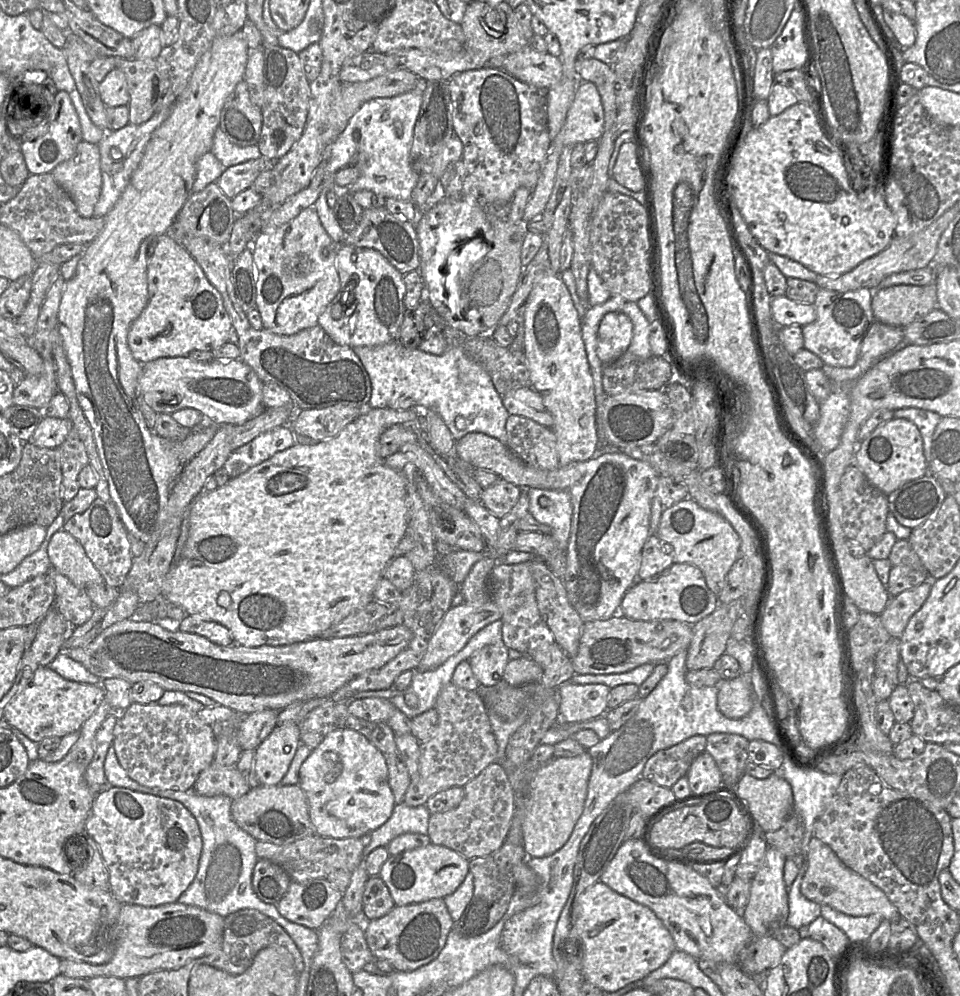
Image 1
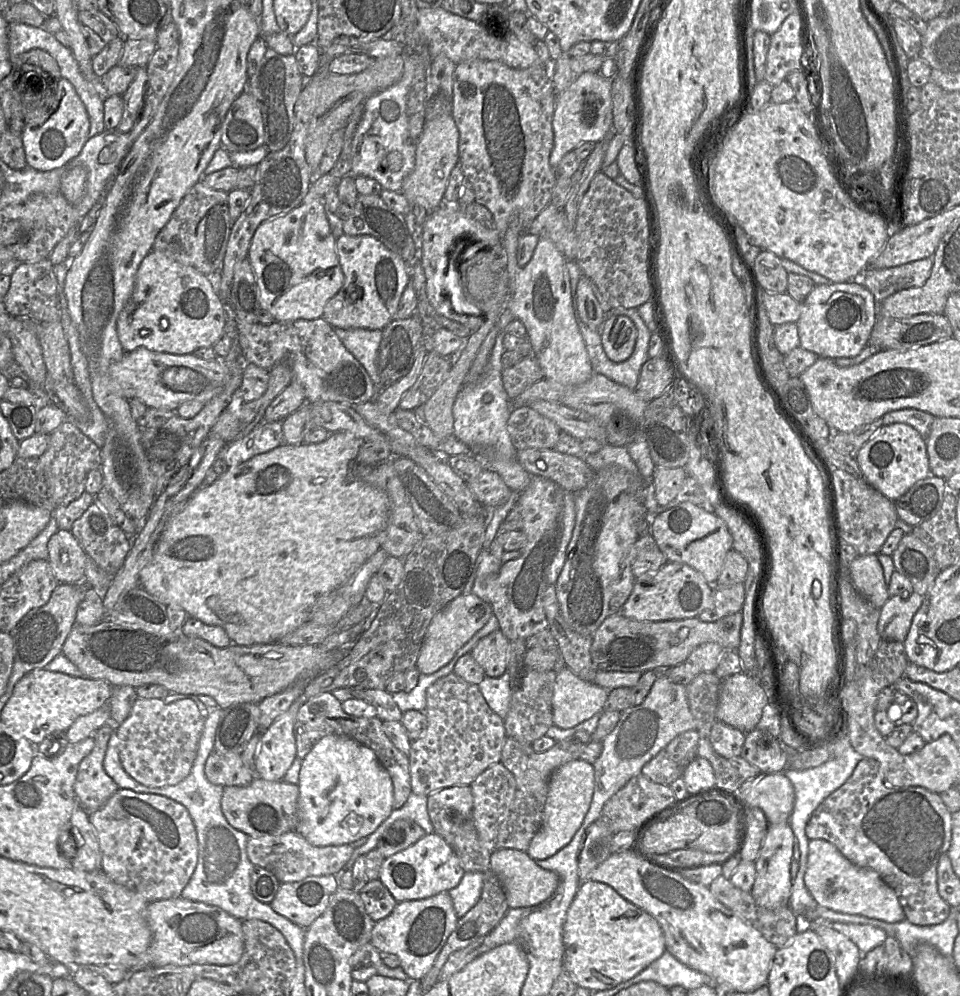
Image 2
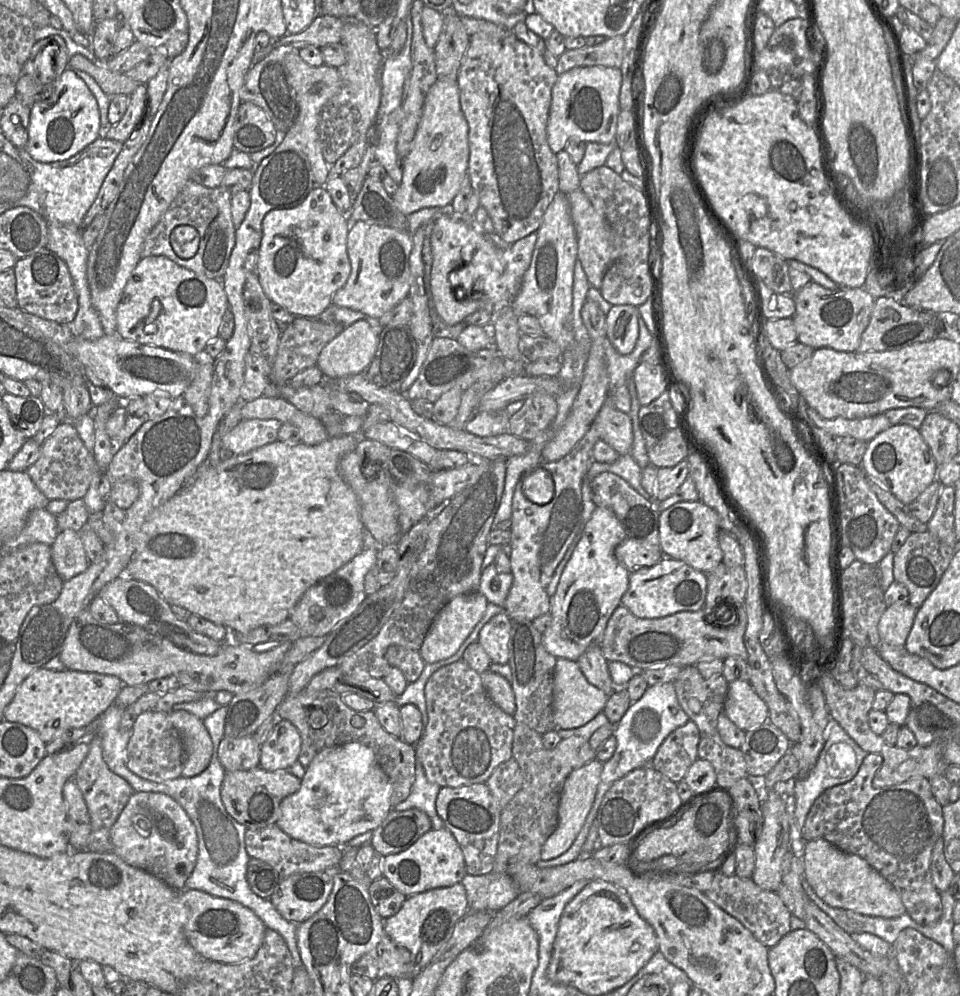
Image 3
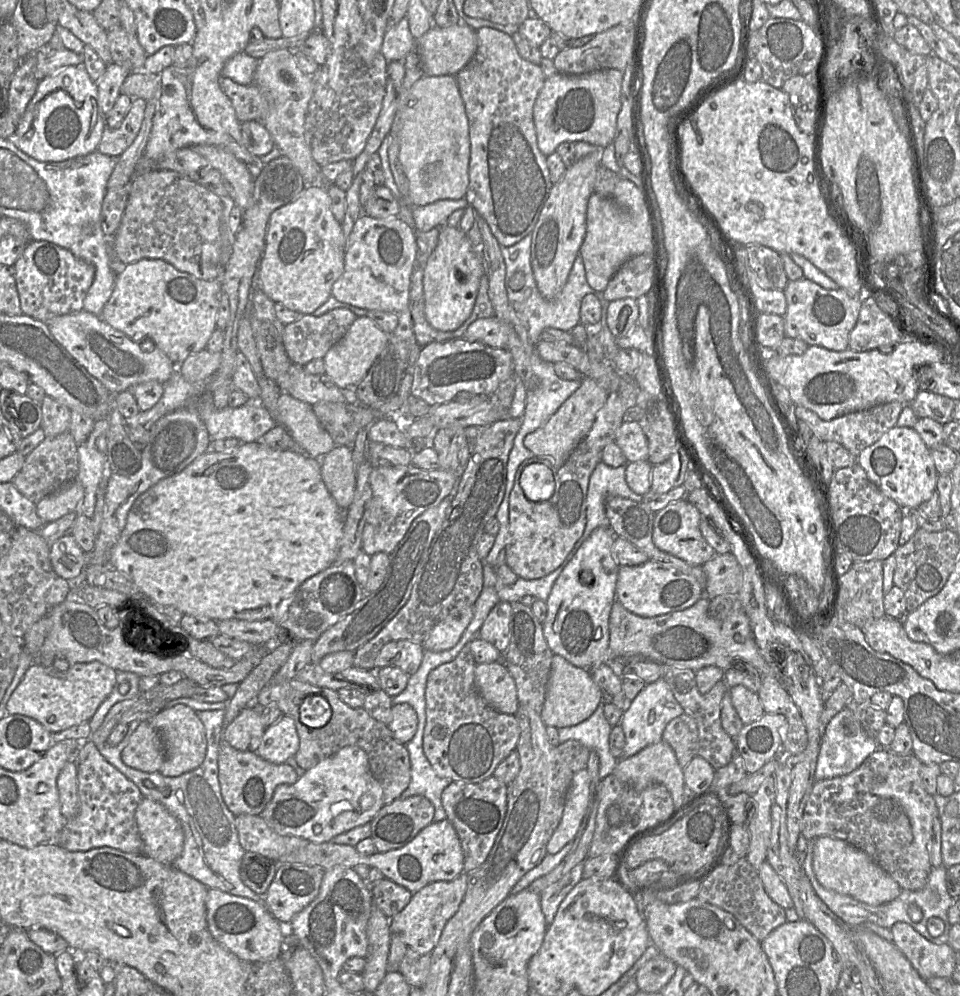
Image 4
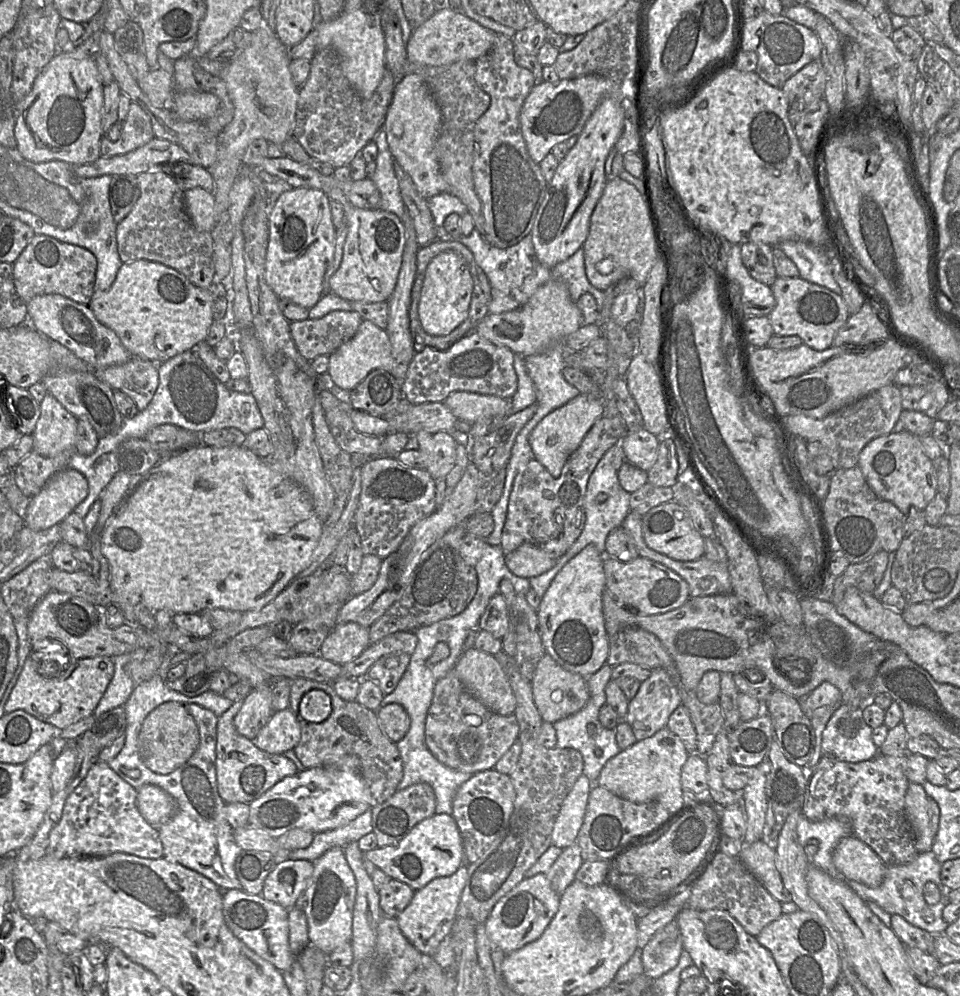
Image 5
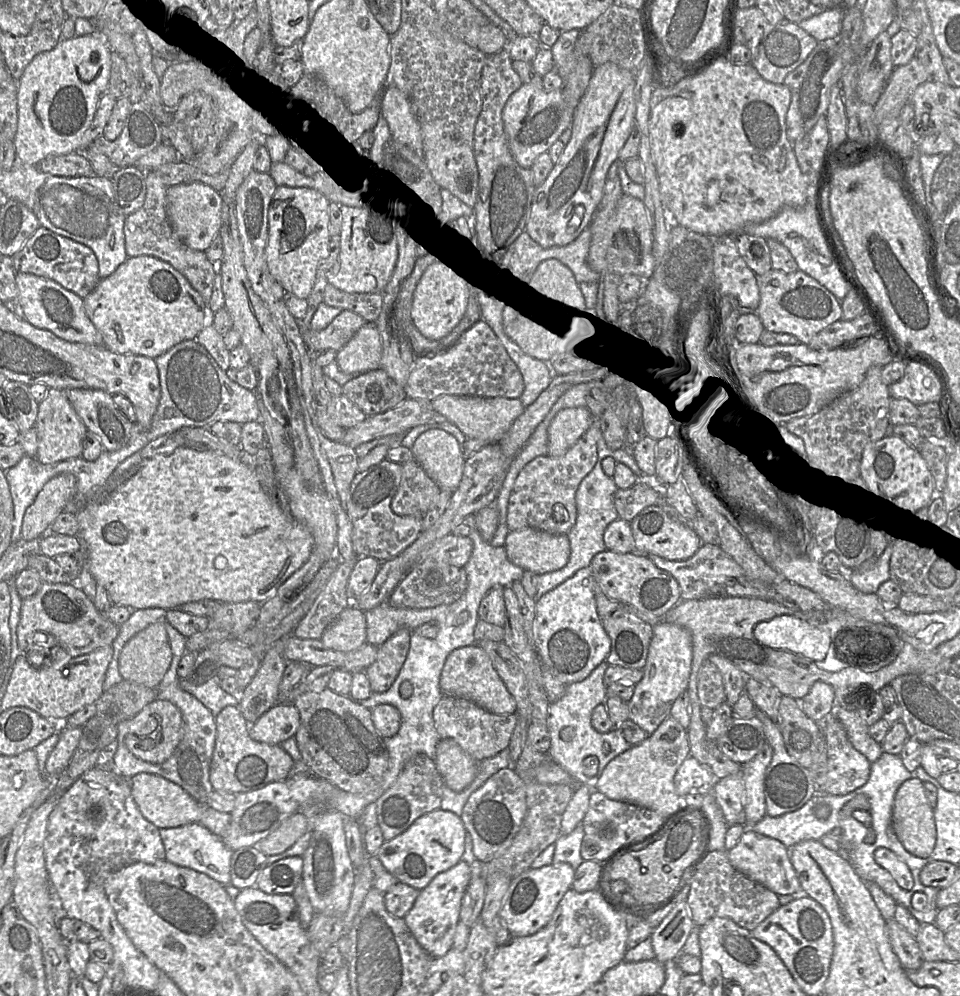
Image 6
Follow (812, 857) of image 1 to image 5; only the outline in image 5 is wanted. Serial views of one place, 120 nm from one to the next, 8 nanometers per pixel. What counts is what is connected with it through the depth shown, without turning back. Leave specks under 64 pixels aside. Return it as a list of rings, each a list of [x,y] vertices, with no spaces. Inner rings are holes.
[[[842,838],[832,855],[833,863],[847,879],[865,885],[879,886],[886,874],[886,866],[879,856],[858,838]]]

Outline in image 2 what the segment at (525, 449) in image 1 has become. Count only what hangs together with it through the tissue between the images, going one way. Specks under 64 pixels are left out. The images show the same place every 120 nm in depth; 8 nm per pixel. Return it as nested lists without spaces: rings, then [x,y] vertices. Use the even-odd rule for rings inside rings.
[[[528,406],[513,409],[507,430],[516,450],[553,449],[561,433],[554,421]]]

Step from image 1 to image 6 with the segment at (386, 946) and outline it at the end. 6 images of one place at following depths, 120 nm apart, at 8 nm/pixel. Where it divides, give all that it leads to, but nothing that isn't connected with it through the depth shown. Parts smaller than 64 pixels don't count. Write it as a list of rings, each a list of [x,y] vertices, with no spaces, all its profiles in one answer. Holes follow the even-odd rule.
[[[460,860],[452,868],[437,874],[422,890],[412,906],[403,917],[404,921],[421,947],[432,958],[444,956],[453,944],[462,898],[470,881],[470,865]]]

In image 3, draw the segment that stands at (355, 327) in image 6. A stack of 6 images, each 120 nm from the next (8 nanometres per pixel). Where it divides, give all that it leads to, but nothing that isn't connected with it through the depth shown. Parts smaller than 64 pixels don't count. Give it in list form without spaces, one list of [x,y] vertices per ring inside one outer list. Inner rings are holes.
[[[296,317],[288,325],[282,326],[277,354],[271,366],[268,381],[282,386],[297,373],[315,366],[322,349],[343,330],[343,325],[339,323],[322,322],[305,317]]]

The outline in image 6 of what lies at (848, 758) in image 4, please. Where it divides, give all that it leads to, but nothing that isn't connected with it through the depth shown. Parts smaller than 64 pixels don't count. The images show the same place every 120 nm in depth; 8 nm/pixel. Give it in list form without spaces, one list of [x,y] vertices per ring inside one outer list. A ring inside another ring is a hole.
[[[834,705],[830,716],[837,718],[842,723],[853,747],[862,753],[870,764],[879,759],[883,753],[881,744],[871,738],[869,727],[859,717],[857,712]]]

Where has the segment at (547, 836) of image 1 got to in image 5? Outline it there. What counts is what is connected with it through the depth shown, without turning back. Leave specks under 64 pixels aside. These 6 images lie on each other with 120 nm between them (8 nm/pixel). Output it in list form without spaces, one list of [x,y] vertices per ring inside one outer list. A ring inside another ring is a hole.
[[[581,775],[566,796],[556,817],[551,835],[552,845],[564,849],[577,842],[593,783]]]

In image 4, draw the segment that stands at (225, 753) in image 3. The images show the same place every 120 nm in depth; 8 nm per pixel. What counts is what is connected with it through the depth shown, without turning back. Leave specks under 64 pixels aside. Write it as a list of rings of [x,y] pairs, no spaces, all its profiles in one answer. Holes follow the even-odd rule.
[[[249,705],[224,728],[224,739],[237,750],[256,752],[266,728],[261,709]]]

